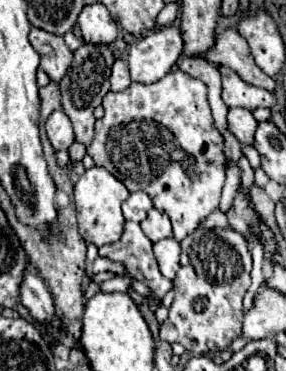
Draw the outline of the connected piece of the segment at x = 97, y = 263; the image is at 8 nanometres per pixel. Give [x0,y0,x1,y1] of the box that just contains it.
[93,257,121,275]

